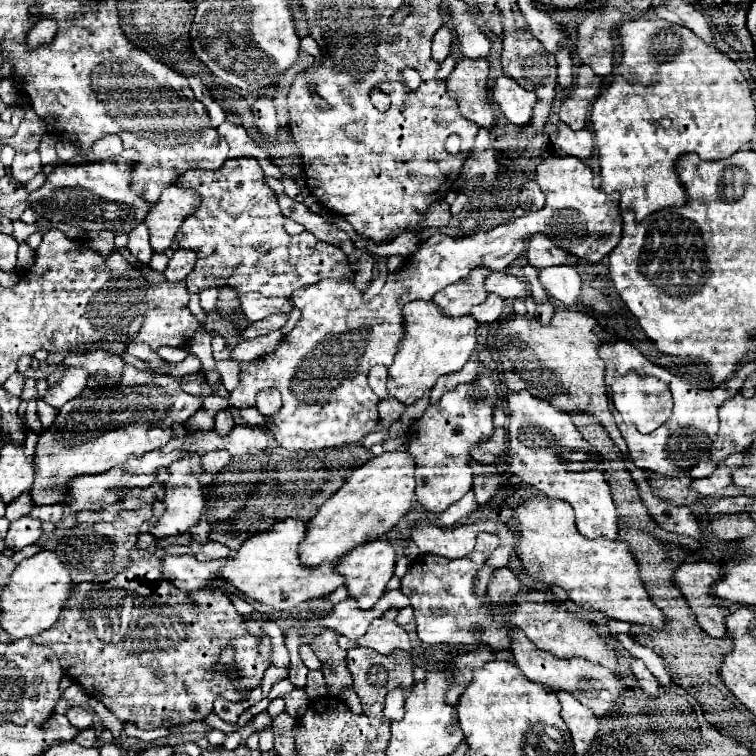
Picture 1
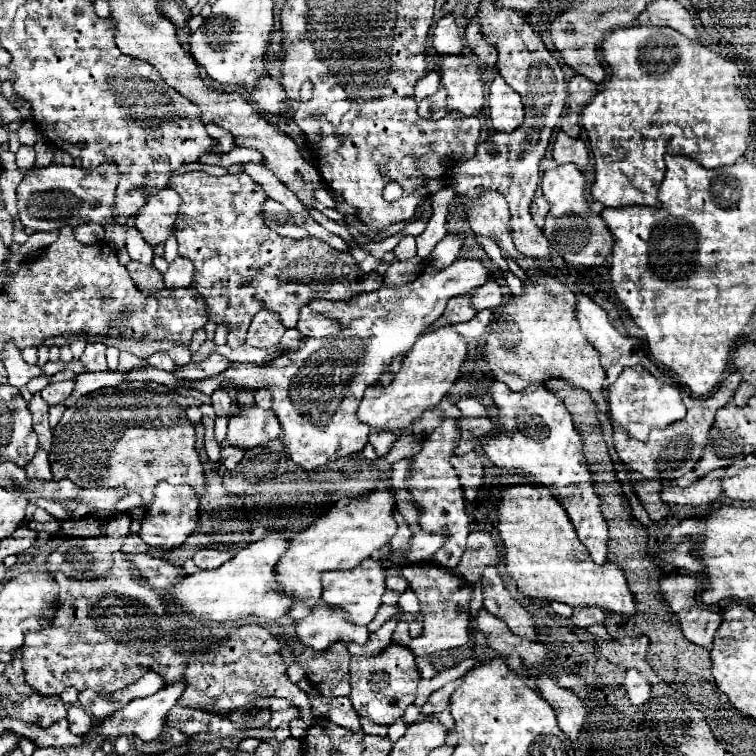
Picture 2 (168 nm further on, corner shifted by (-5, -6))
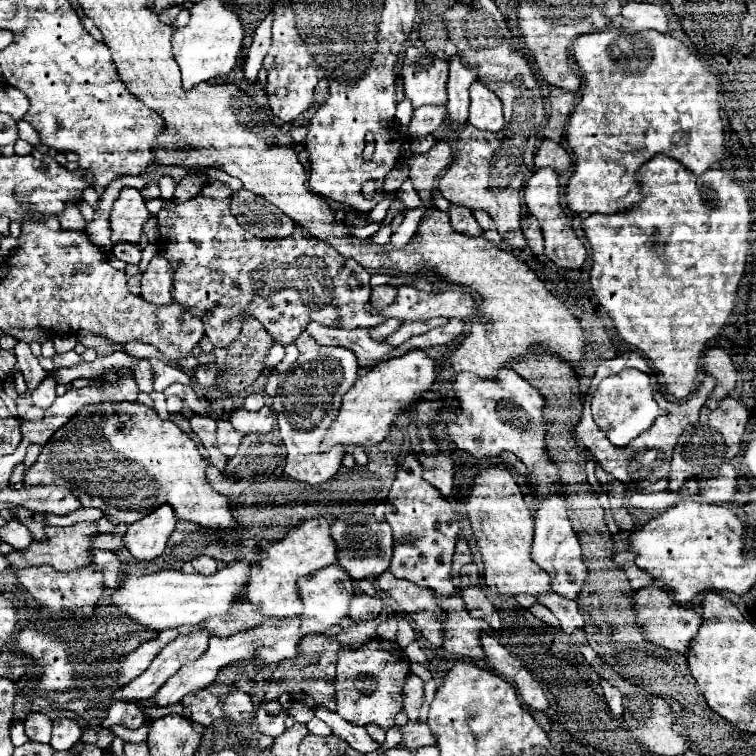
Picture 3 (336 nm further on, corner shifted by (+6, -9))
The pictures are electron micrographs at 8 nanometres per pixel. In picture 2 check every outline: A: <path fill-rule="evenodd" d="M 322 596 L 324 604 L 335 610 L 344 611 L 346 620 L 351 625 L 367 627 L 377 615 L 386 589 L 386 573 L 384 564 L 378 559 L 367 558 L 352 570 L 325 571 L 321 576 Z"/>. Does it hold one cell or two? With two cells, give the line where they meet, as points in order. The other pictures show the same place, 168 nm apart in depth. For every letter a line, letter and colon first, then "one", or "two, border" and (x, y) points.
A: one

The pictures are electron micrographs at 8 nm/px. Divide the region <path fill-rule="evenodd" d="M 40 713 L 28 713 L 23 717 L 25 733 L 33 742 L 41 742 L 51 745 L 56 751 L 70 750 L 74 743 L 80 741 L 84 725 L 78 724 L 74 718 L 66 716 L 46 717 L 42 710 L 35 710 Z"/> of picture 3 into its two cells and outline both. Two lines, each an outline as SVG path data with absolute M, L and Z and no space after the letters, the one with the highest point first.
M35 710L40 713L28 713L28 717L23 717L25 733L33 742L49 744L51 740L51 726L53 724L52 715L46 717L42 710Z
M66 716L52 717L51 745L56 751L70 750L74 743L80 741L84 725L78 724L74 718L68 719Z

